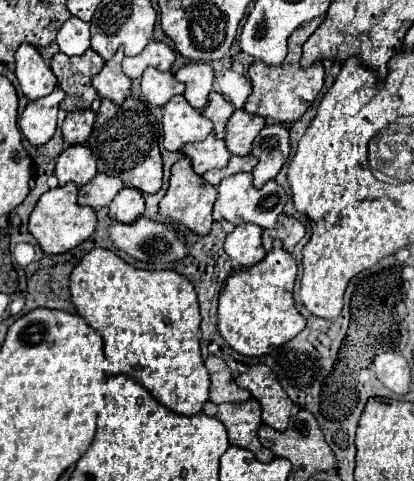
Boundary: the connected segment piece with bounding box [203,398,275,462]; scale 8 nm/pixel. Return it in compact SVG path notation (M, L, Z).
M249 398L247 402L241 404L207 402L203 406L203 412L207 416L219 418L225 424L229 432L229 442L233 446L255 452L257 460L261 462L271 462L275 458L275 454L269 448L265 448L257 438L257 430L263 422L261 422L261 404L255 398Z

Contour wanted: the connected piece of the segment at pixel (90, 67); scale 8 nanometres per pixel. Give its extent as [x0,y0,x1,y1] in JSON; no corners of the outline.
[51,50,105,112]

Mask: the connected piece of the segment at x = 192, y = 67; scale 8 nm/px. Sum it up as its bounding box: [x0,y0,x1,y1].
[175,62,213,108]

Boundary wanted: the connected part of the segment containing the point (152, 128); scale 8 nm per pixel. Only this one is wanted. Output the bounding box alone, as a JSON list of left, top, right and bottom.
[87,96,163,194]

